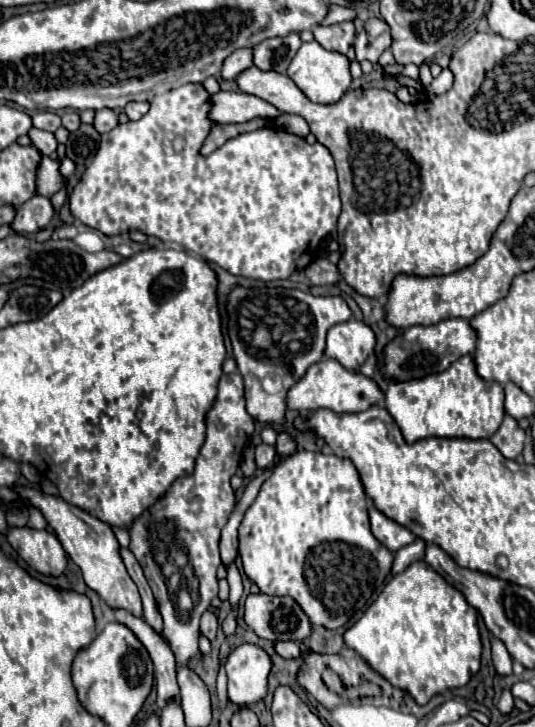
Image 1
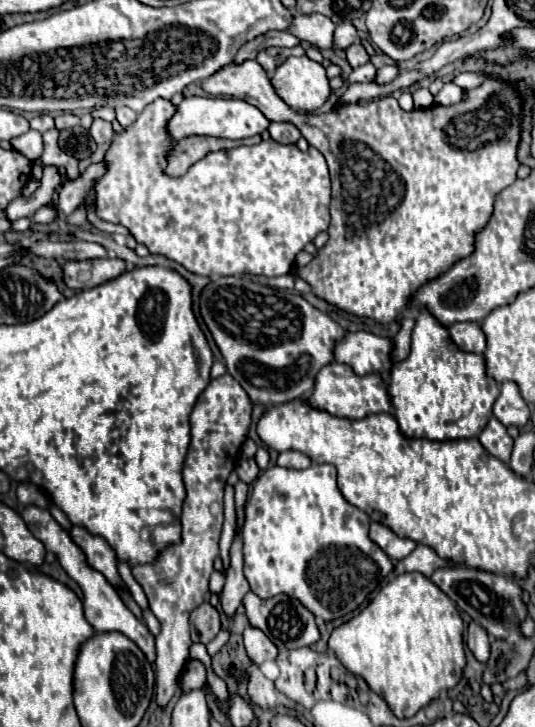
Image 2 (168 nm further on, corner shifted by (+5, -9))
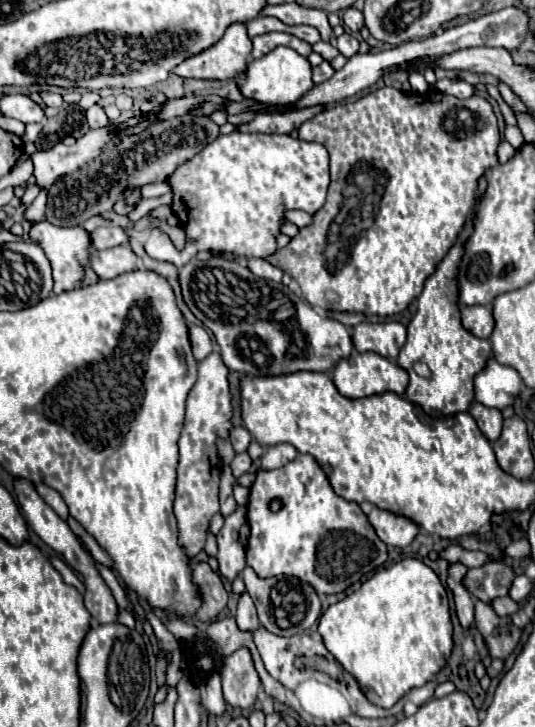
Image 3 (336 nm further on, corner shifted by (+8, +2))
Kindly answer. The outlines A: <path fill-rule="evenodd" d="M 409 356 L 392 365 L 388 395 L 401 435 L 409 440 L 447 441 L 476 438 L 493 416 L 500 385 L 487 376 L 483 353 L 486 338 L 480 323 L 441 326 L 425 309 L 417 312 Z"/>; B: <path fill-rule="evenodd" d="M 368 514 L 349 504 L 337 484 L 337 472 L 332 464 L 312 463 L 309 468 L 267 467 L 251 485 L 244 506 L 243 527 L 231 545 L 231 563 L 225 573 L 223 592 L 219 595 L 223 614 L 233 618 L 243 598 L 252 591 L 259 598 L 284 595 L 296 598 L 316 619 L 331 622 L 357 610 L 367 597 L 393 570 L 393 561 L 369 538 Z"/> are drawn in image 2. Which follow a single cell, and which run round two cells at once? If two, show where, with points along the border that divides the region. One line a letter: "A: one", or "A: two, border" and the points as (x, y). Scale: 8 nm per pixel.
A: two, border (448, 327), (450, 341), (461, 351), (482, 355)
B: two, border (238, 531), (241, 538), (243, 574), (248, 581), (250, 590)

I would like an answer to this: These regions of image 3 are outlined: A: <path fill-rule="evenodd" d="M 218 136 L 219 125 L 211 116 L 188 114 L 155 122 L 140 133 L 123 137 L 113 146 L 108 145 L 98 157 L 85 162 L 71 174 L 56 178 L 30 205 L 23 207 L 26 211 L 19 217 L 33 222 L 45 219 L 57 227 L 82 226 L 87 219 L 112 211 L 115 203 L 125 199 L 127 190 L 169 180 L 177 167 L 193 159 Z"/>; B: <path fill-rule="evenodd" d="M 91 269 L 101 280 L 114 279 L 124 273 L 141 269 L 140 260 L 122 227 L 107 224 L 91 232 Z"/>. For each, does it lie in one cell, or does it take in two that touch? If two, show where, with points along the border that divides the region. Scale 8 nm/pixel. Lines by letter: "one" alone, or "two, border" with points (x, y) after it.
A: two, border (44, 190), (46, 193), (45, 218)
B: two, border (128, 244), (117, 244), (107, 248), (92, 250)

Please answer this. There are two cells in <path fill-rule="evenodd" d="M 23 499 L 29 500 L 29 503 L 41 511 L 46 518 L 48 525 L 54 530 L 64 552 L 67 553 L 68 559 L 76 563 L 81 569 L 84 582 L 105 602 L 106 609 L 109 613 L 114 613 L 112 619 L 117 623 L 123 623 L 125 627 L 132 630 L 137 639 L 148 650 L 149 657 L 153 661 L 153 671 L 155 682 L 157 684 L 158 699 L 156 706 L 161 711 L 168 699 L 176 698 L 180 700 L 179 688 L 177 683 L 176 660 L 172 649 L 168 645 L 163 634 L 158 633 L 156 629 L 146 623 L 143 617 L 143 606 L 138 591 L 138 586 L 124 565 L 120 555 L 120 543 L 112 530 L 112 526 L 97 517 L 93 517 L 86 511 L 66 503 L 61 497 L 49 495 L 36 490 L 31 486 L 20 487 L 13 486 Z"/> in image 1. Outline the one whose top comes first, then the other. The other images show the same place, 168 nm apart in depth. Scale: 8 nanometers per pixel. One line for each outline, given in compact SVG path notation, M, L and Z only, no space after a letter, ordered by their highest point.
M15 485L13 490L41 511L46 518L46 522L54 530L55 536L62 544L68 559L76 563L76 566L81 569L84 582L102 598L106 609L122 608L136 616L143 616L143 606L138 586L130 578L124 561L121 559L120 543L118 543L112 526L81 510L80 507L66 503L58 495L53 496L41 492L41 490L37 491L31 486L20 487Z
M111 608L109 613L114 613L112 619L117 623L123 623L132 630L137 639L148 650L149 657L153 661L153 671L157 684L158 699L156 706L161 711L168 699L180 700L177 683L176 660L172 649L168 645L163 634L146 623L143 616L136 616L132 612L122 608Z

